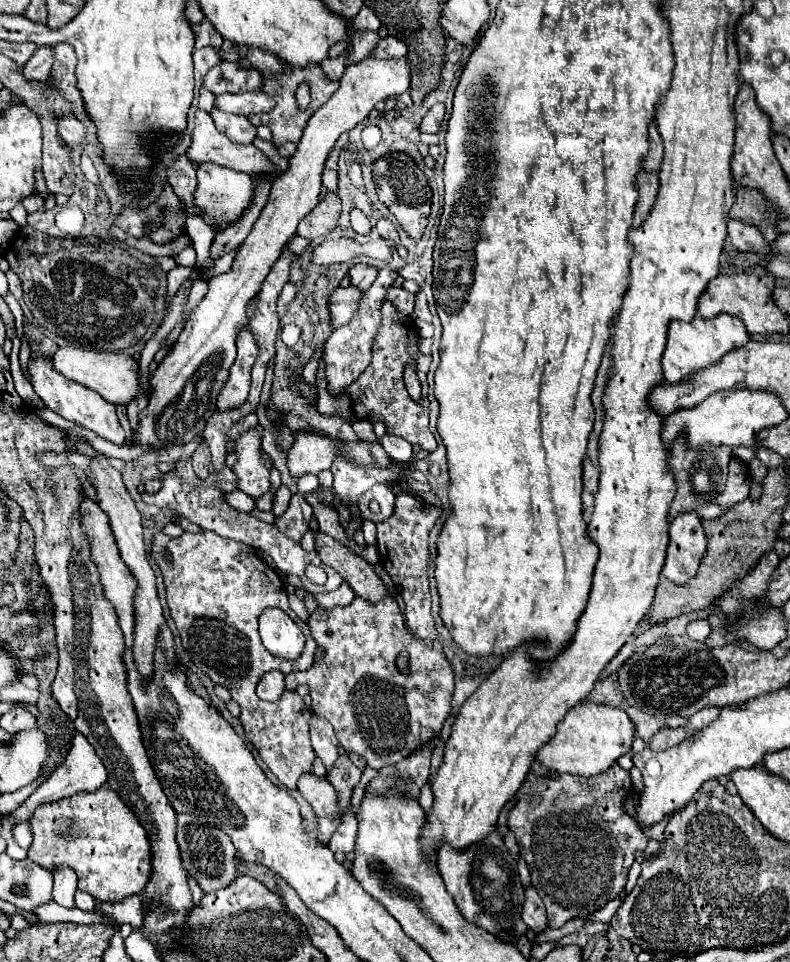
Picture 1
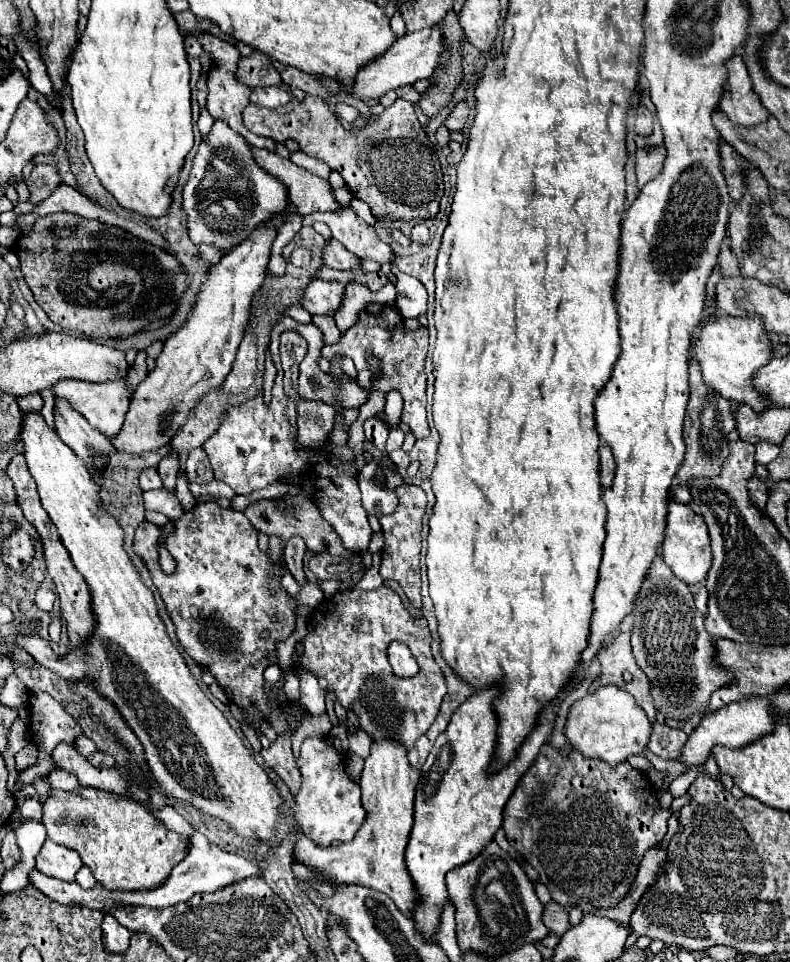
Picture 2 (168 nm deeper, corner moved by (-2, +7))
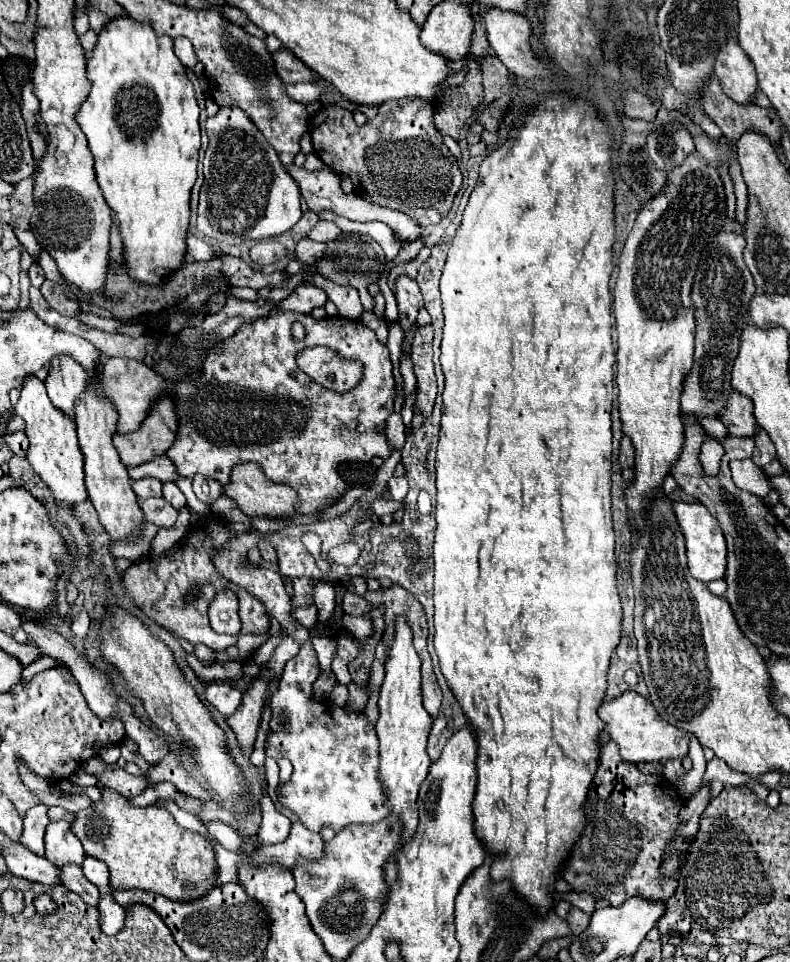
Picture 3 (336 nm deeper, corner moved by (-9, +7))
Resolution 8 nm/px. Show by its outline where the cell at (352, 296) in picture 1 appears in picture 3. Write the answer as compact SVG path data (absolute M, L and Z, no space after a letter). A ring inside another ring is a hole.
M302 286L296 288L286 300L280 302L280 310L294 310L294 312L302 312L302 314L310 314L314 308L320 308L328 302L328 294L318 288L318 286Z

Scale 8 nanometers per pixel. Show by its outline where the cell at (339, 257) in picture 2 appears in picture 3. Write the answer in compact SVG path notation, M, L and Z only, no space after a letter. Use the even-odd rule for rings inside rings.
M302 238L296 246L296 256L304 264L316 264L318 260L326 258L326 244L314 242L310 238Z

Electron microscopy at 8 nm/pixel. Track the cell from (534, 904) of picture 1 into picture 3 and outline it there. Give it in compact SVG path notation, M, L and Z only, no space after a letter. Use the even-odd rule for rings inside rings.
M572 908L572 910L568 912L568 916L566 916L566 922L568 922L572 934L578 936L578 934L582 934L582 932L586 930L586 924L590 922L590 916L584 914L584 912L578 910L578 908Z

